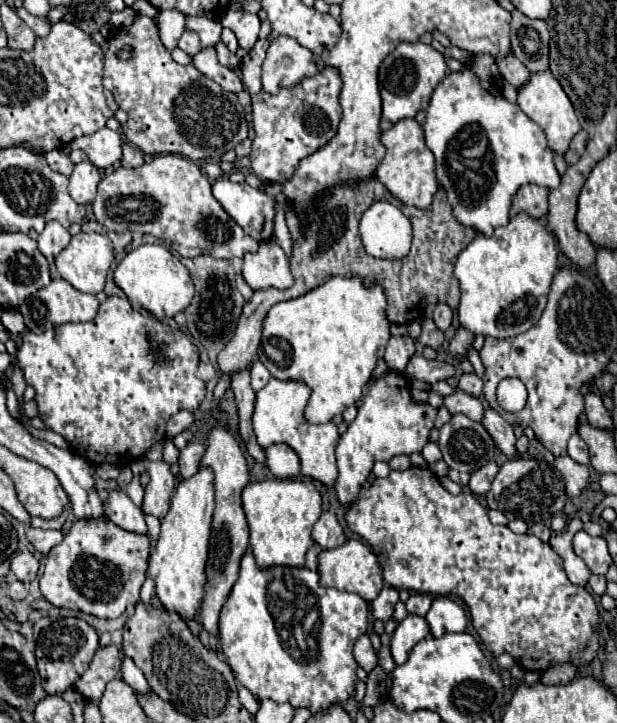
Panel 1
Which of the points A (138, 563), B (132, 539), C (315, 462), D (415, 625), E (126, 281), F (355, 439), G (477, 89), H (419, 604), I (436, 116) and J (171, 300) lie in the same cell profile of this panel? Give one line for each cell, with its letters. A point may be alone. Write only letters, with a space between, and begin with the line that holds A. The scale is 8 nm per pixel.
A B
C
D
E J
F
G I
H

